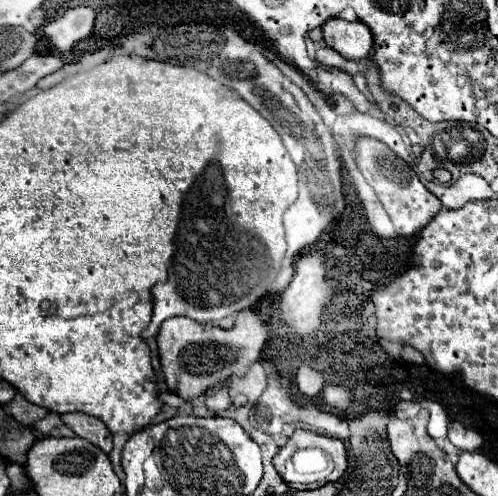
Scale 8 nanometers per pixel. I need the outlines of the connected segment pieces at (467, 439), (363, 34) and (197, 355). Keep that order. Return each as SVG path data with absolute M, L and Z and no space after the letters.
M450 423L448 427L448 439L458 447L458 449L466 449L466 451L476 451L482 443L480 435L472 429L464 429L460 423Z
M328 19L322 31L326 45L346 59L358 61L368 57L372 51L372 33L360 21L348 23L344 19Z
M252 309L238 313L232 329L220 329L212 323L196 323L188 317L166 319L156 335L158 357L168 389L182 399L194 399L208 389L218 387L222 381L244 377L250 369L250 361L260 361L262 347L268 339L268 325Z

